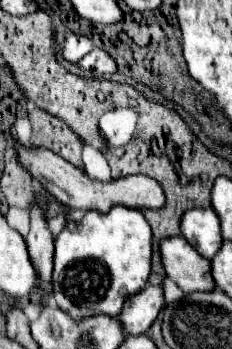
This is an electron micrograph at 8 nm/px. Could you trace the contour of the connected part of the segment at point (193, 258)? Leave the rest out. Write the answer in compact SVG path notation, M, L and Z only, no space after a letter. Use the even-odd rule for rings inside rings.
M170 237L160 243L162 263L166 275L184 291L212 291L216 283L212 279L212 261L204 259L192 245L182 237Z

